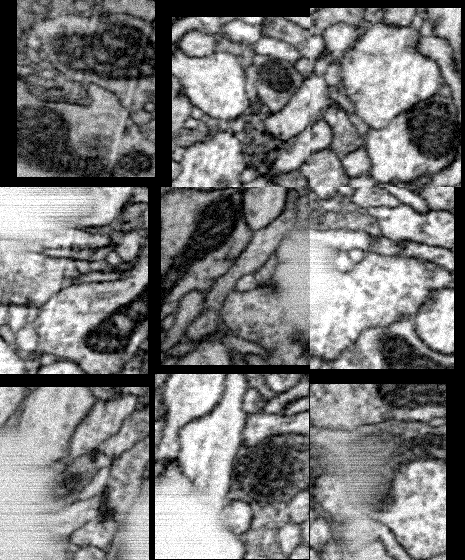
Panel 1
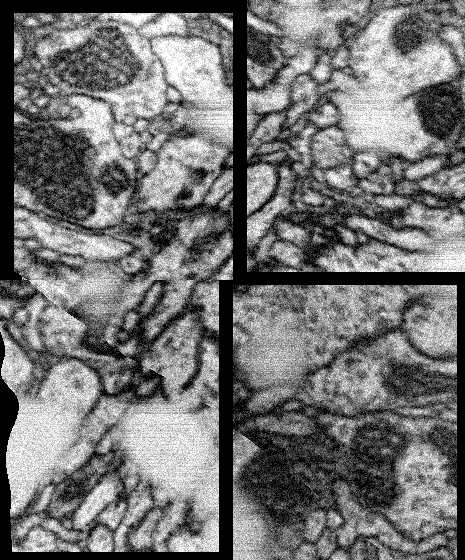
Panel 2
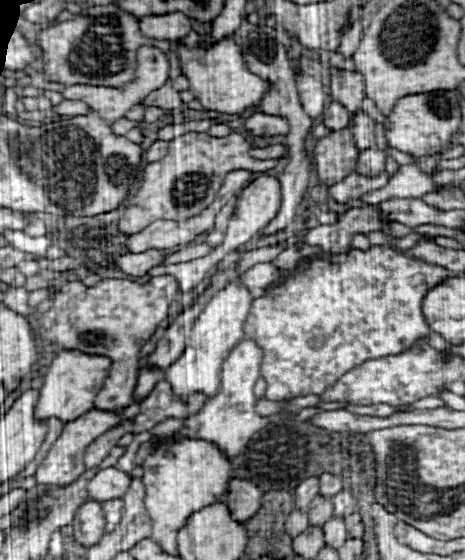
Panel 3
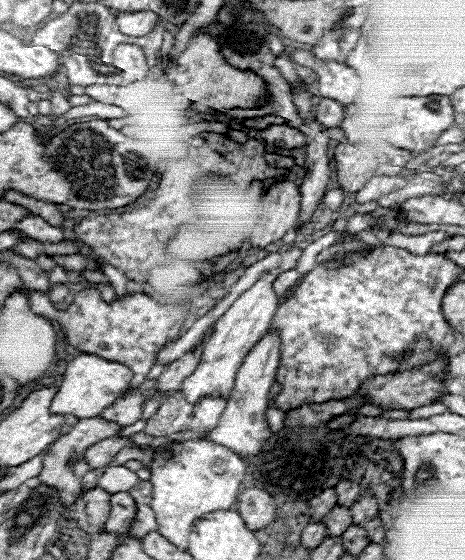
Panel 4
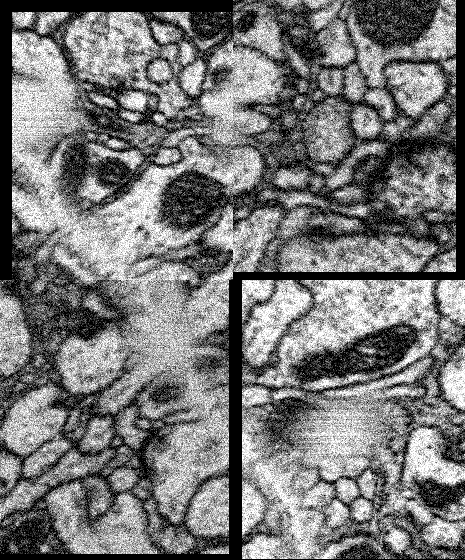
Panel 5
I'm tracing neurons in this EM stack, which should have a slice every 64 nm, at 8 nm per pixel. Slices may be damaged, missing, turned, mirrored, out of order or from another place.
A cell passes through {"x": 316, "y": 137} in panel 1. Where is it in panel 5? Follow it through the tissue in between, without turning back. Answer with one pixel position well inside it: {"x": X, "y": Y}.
{"x": 331, "y": 80}

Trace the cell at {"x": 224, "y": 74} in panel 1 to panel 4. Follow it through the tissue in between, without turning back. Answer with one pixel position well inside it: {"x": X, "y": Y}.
{"x": 203, "y": 80}

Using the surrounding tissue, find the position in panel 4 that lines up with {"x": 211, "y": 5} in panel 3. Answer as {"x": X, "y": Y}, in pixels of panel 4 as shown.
{"x": 181, "y": 3}

